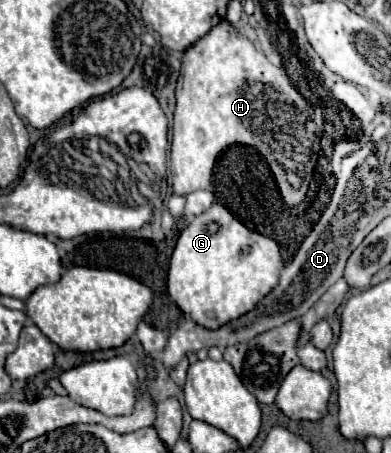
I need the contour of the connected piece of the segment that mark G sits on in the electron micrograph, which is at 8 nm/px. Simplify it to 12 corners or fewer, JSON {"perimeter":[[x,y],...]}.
{"perimeter":[[220,202],[180,232],[168,294],[200,326],[252,310],[278,244]]}

